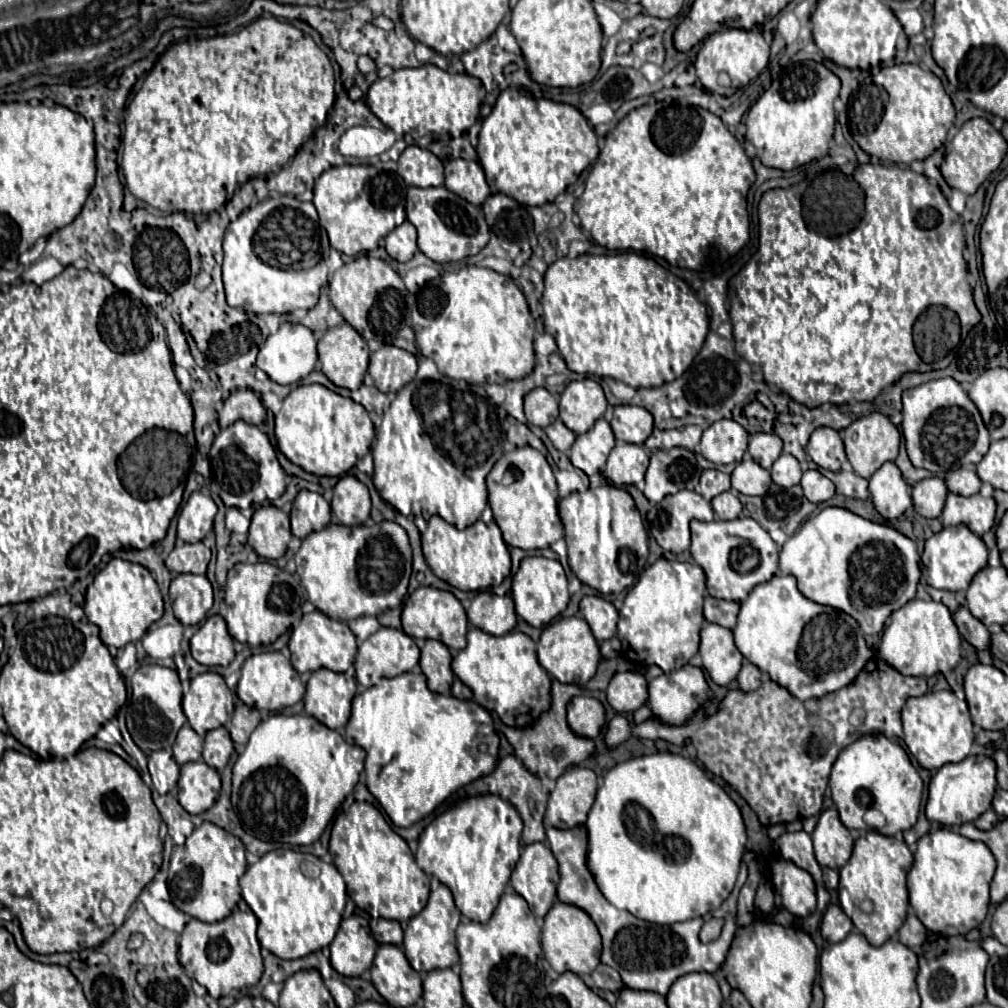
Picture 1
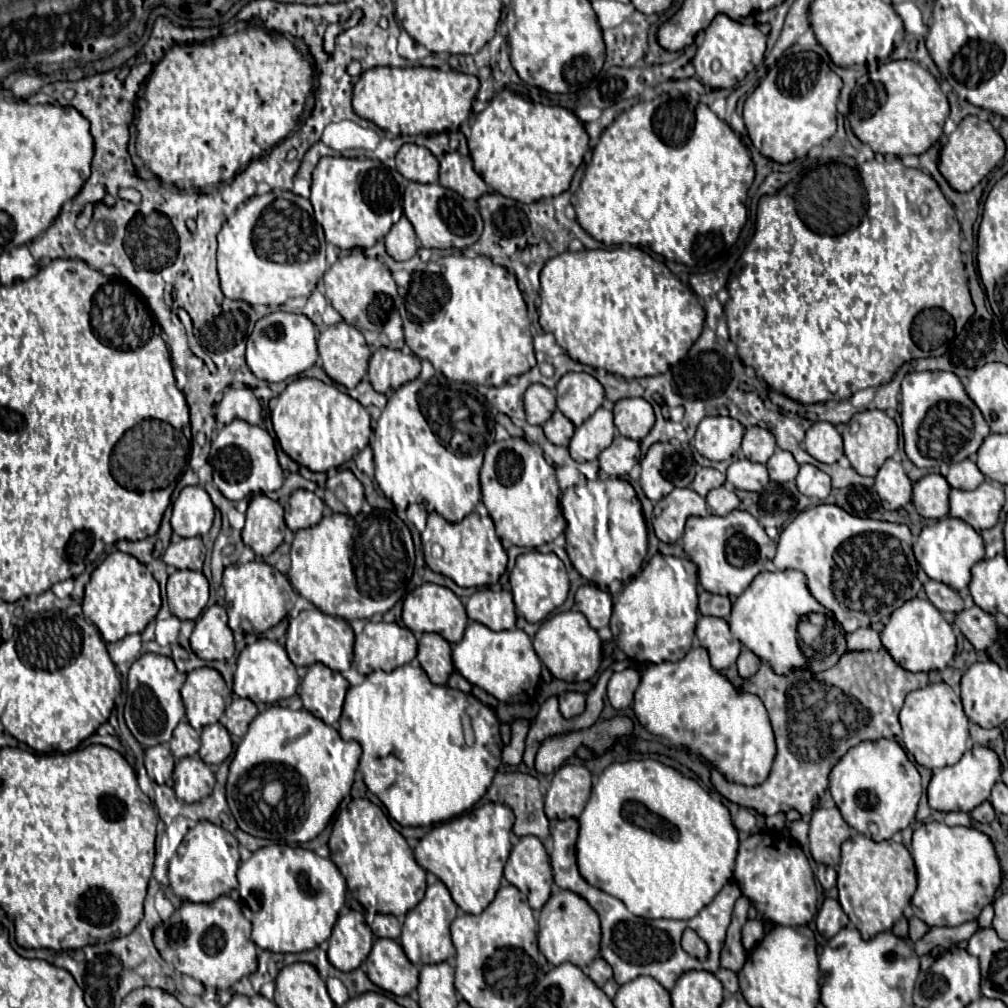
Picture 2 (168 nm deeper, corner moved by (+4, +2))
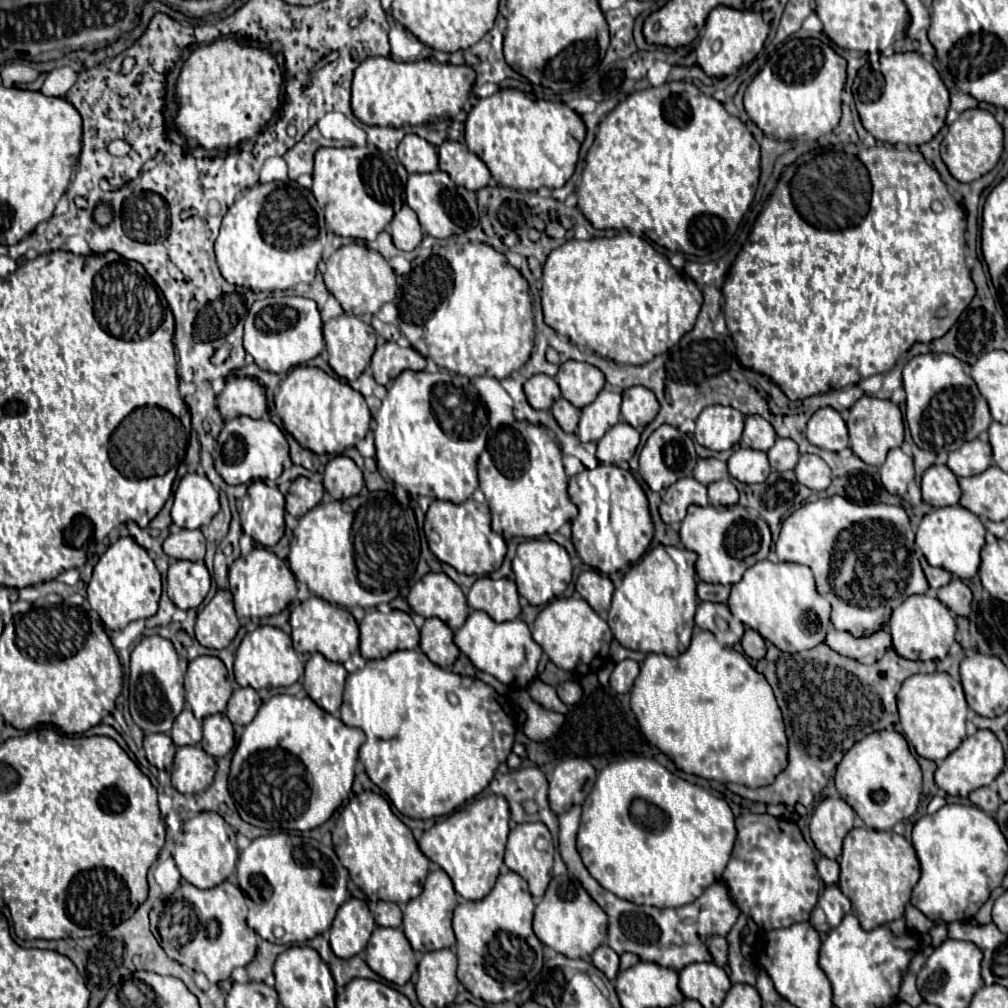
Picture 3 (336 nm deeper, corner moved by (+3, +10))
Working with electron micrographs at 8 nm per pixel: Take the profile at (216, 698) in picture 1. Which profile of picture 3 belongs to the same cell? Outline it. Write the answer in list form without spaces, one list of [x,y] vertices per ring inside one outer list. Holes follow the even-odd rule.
[[[196,657],[194,661],[188,663],[184,687],[186,687],[186,701],[188,701],[194,717],[198,721],[202,721],[210,715],[222,713],[226,709],[226,703],[237,684],[232,679],[228,679],[228,671],[218,657]]]

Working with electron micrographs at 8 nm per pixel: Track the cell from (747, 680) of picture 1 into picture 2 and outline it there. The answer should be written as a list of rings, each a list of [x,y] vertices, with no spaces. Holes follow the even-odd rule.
[[[743,647],[743,649],[741,649],[741,655],[739,655],[739,659],[737,659],[739,675],[741,675],[741,677],[751,677],[751,675],[757,673],[759,665],[761,665],[761,659],[759,659],[753,651],[749,651],[749,649]]]

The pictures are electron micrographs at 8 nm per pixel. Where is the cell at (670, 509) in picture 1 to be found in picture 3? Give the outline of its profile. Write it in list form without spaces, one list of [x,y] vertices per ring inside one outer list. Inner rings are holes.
[[[684,477],[684,479],[672,483],[662,493],[662,503],[660,503],[662,521],[668,523],[668,525],[682,523],[684,517],[686,517],[686,509],[692,503],[708,505],[706,487],[692,477]]]

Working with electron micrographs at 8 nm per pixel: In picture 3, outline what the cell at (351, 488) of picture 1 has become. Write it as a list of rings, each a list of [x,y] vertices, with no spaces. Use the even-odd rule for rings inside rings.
[[[338,455],[328,461],[324,471],[324,489],[338,501],[354,497],[364,487],[362,471],[350,457]]]

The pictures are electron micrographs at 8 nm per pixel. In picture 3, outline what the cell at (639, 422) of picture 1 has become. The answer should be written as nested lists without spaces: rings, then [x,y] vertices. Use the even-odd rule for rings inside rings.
[[[630,387],[622,391],[622,417],[636,429],[646,427],[658,413],[660,405],[646,387]]]

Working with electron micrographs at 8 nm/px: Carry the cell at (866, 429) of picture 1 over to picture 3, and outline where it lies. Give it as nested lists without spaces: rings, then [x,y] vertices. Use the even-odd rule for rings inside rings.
[[[860,397],[852,407],[850,407],[850,417],[846,421],[848,433],[850,433],[850,447],[854,455],[858,455],[864,463],[868,465],[882,465],[886,461],[886,453],[894,447],[900,447],[904,441],[904,423],[902,423],[902,413],[900,409],[886,401],[886,399],[876,399],[876,397]]]

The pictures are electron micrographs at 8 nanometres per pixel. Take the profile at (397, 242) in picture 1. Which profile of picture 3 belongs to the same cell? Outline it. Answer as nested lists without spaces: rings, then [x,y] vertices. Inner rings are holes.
[[[402,205],[402,209],[394,215],[390,223],[390,235],[400,251],[412,251],[420,245],[422,229],[416,213],[408,205]]]

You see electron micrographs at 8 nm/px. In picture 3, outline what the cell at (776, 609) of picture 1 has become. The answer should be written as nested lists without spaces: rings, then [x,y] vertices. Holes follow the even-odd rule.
[[[768,559],[758,561],[744,573],[742,581],[732,585],[728,607],[732,615],[744,623],[744,627],[756,629],[756,633],[760,633],[766,641],[770,641],[784,653],[812,649],[824,643],[828,631],[830,605],[820,597],[820,593],[816,593],[812,571],[806,565],[798,563],[772,563]],[[804,613],[806,627],[802,623]]]

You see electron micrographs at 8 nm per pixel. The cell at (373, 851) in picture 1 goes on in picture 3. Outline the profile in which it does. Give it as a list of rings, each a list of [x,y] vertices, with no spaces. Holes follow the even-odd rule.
[[[372,791],[354,795],[344,807],[332,831],[334,851],[348,869],[350,879],[366,893],[370,901],[408,903],[420,895],[428,875],[428,857],[418,849],[412,831],[392,813],[388,801]]]

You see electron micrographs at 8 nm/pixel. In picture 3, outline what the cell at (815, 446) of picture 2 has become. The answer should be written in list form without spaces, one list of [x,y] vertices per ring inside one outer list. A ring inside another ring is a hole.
[[[832,407],[818,409],[806,429],[806,437],[812,445],[826,449],[826,451],[842,451],[848,447],[848,429],[840,413]]]

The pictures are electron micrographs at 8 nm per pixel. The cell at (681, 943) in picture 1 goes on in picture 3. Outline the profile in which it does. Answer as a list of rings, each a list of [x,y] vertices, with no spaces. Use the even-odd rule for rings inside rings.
[[[574,805],[570,811],[566,811],[564,815],[558,817],[560,821],[560,833],[558,833],[558,851],[560,857],[566,865],[566,869],[584,885],[584,889],[590,893],[590,897],[604,909],[604,913],[608,915],[610,923],[608,923],[608,947],[612,947],[618,955],[622,953],[634,953],[640,957],[640,961],[650,961],[650,963],[658,963],[670,969],[684,969],[690,963],[698,963],[698,961],[712,961],[712,955],[704,943],[706,937],[712,935],[720,935],[726,937],[728,931],[732,929],[732,925],[736,923],[740,909],[730,903],[730,893],[726,889],[726,885],[722,881],[716,881],[714,885],[710,885],[698,901],[694,901],[692,905],[686,905],[684,909],[656,909],[656,907],[640,907],[636,903],[624,901],[620,897],[616,897],[614,893],[606,891],[584,867],[584,863],[580,861],[580,855],[576,851],[576,833],[578,833],[578,825],[580,825],[580,805]]]

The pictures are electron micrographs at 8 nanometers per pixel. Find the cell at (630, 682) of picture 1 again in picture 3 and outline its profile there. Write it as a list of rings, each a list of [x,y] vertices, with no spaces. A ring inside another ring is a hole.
[[[624,659],[614,667],[614,671],[610,675],[610,687],[616,693],[628,693],[634,685],[636,677],[638,677],[638,663],[632,659]]]

